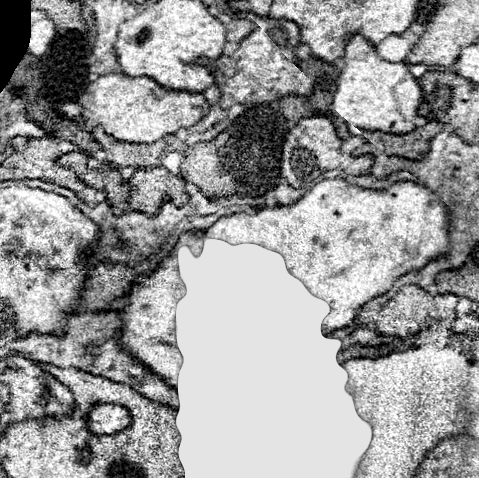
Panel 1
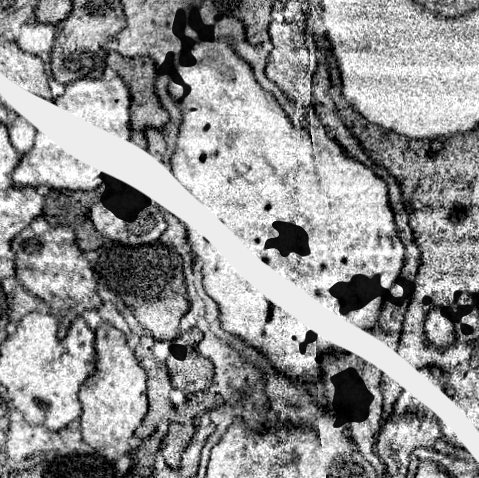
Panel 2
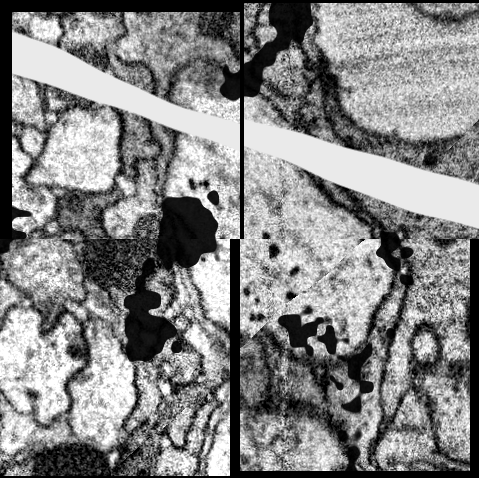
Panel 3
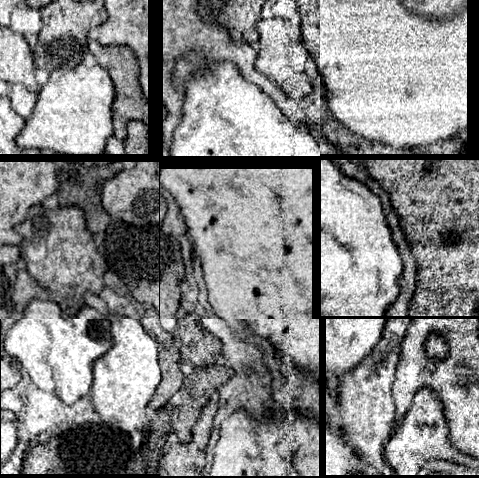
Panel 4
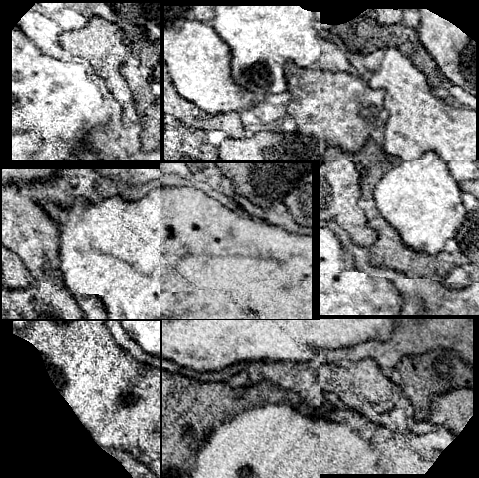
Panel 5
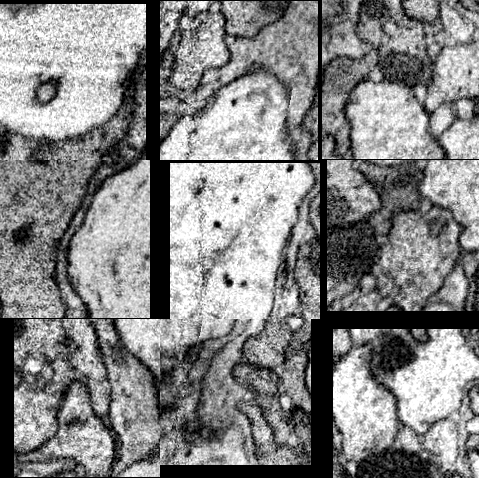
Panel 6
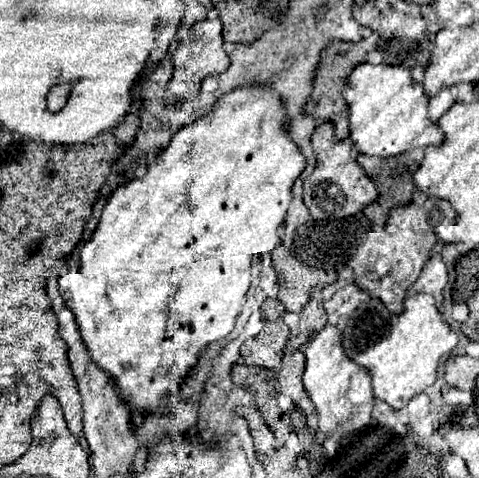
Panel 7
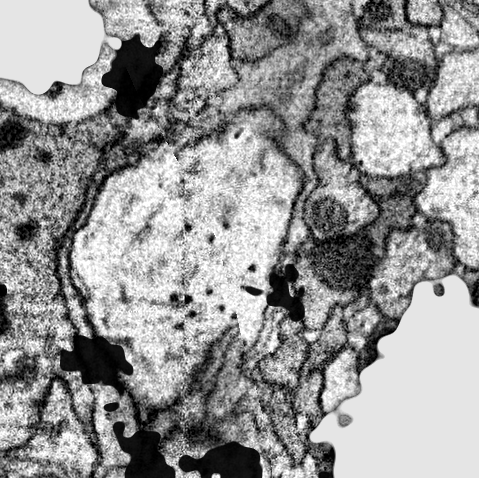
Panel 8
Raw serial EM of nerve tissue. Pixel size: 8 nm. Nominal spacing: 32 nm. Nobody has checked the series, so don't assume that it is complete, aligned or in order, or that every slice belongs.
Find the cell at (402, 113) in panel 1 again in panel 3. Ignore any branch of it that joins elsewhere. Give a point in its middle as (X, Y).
(82, 153)

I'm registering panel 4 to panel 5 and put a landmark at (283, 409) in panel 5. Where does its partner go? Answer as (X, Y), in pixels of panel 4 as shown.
(337, 106)

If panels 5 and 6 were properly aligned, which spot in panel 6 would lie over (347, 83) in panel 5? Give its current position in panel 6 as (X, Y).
(446, 260)

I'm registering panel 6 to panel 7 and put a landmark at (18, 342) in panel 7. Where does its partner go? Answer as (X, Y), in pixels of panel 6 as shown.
(48, 328)

